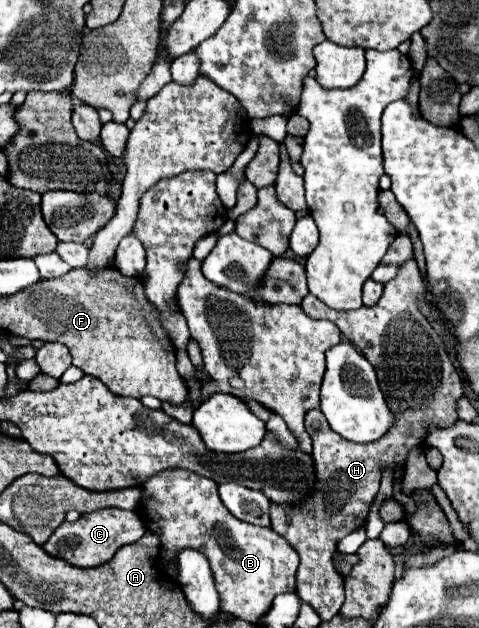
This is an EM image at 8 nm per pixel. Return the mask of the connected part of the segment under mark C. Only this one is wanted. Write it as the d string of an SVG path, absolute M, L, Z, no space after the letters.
M104 508L90 514L82 514L76 522L64 522L56 528L50 540L42 546L50 556L62 558L78 568L96 568L112 560L116 550L126 544L138 542L146 534L146 526L136 512L120 510L120 508Z

